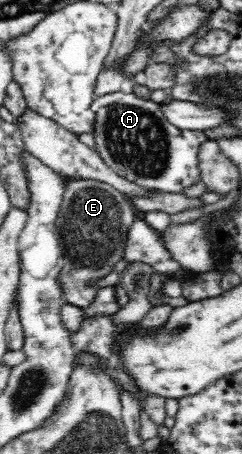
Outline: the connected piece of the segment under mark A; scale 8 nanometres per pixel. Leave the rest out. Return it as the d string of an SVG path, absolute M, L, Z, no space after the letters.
M108 93L95 98L91 109L95 113L94 118L94 149L104 164L116 174L127 179L130 183L140 185L144 190L159 190L170 194L180 194L184 188L191 187L200 181L198 170L198 155L200 145L206 139L202 131L182 130L174 127L165 119L160 111L159 104L151 100L145 101L135 94Z

